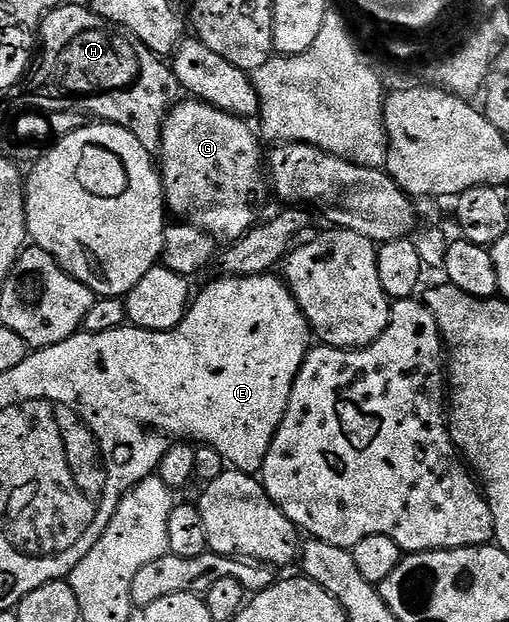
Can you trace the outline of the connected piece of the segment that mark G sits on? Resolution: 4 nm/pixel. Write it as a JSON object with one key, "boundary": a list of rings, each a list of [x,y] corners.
{"boundary":[[[198,100],[176,102],[163,125],[157,162],[161,167],[163,197],[168,211],[178,221],[203,230],[219,244],[236,242],[248,234],[261,218],[259,197],[263,194],[263,186],[265,190],[265,150],[263,154],[264,143],[256,127],[251,125],[248,119],[239,118],[236,114],[226,114]]]}

